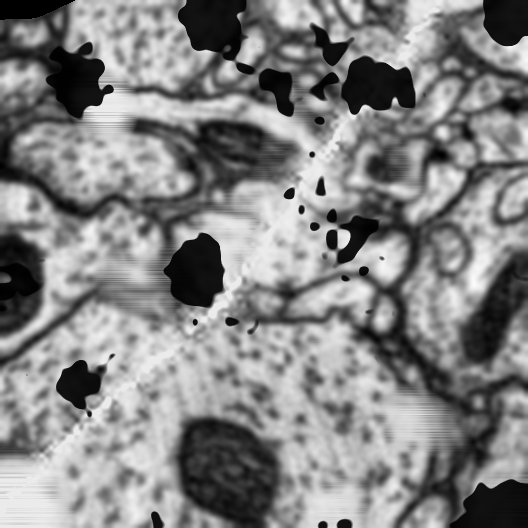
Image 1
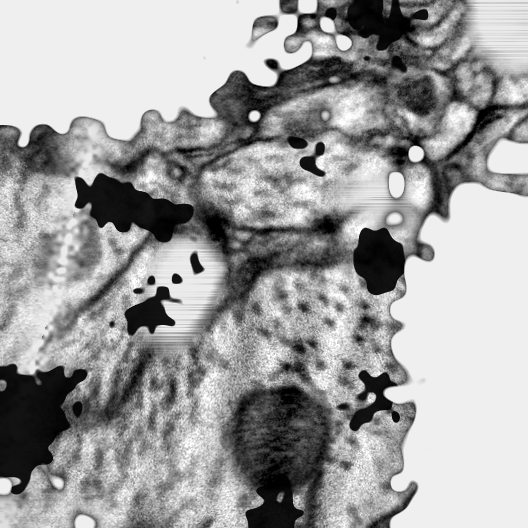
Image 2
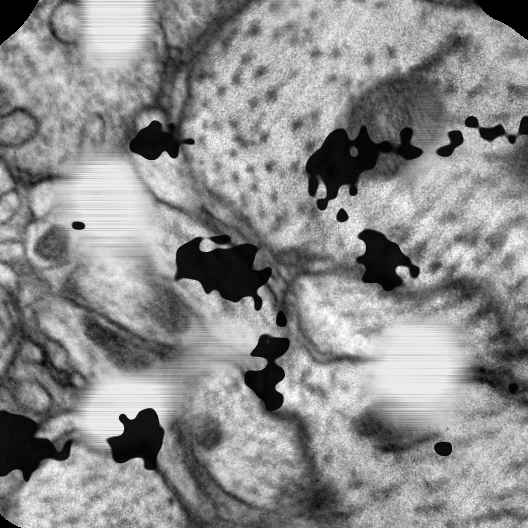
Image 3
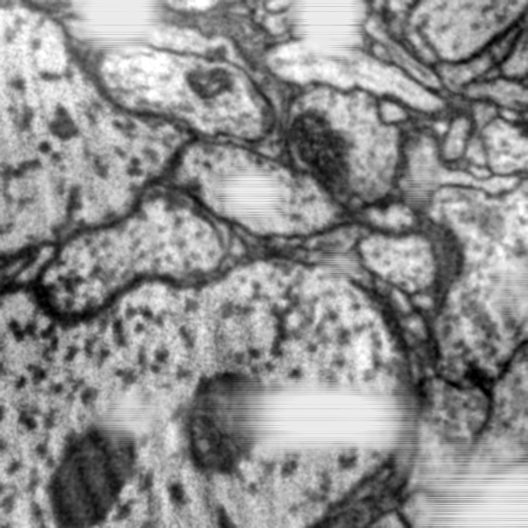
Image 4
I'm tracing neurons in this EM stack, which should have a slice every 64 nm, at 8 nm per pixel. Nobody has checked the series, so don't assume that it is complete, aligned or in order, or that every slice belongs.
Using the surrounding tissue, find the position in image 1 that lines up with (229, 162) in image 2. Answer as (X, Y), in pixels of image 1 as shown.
(200, 223)

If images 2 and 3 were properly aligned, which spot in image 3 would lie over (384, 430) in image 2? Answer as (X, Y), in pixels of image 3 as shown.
(338, 41)

